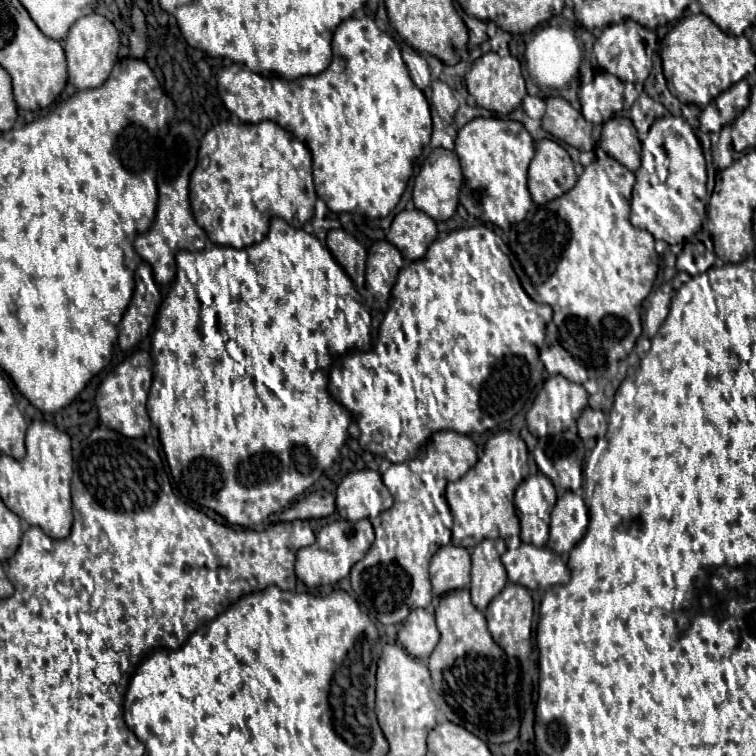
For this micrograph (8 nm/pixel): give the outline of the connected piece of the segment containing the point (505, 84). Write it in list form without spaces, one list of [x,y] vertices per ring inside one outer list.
[[[488,52],[472,64],[470,72],[466,74],[466,86],[468,92],[476,99],[477,106],[496,112],[498,116],[508,116],[512,110],[516,110],[522,104],[526,96],[526,84],[522,78],[520,62],[512,56],[502,58],[496,52]]]

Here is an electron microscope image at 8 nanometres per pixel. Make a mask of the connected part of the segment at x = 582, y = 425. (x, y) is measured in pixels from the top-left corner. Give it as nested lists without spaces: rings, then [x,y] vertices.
[[[586,408],[578,420],[578,436],[582,440],[588,440],[588,438],[598,438],[602,436],[602,432],[606,430],[608,426],[608,420],[606,416],[600,412],[600,410],[592,410],[592,408]]]

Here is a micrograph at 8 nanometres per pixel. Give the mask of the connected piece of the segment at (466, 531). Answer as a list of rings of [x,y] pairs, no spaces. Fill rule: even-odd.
[[[500,432],[486,442],[482,458],[460,480],[448,482],[446,502],[452,510],[452,544],[462,548],[474,548],[486,538],[510,538],[518,536],[520,522],[514,512],[514,490],[529,475],[529,451],[522,438]]]

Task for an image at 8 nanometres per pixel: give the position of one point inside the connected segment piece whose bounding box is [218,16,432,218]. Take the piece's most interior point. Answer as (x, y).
(364, 121)

